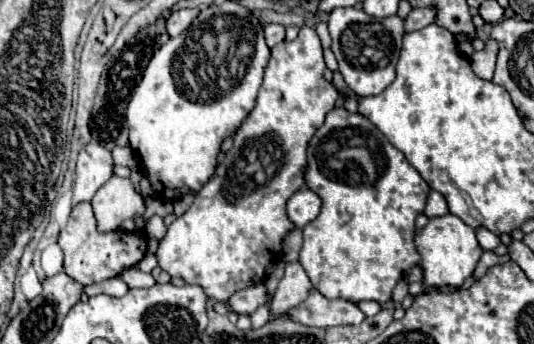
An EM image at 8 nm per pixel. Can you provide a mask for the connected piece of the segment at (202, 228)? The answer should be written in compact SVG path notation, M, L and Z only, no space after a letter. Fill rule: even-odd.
M308 26L300 28L300 34L292 42L282 42L272 48L272 56L268 62L268 68L264 72L264 82L260 86L256 106L250 112L250 116L244 120L244 124L234 134L234 146L228 152L226 160L218 164L214 178L196 192L196 198L192 206L176 218L168 230L166 236L160 240L160 246L155 256L162 270L166 270L170 276L182 278L186 284L202 286L204 294L208 298L214 298L218 302L226 302L234 292L262 284L266 278L266 266L278 258L278 252L282 250L284 236L294 228L294 224L286 216L286 202L288 198L304 184L304 168L306 168L306 146L314 132L324 124L324 116L334 108L334 102L338 98L336 88L324 80L324 58L322 58L322 46L316 32ZM258 136L274 136L274 142L282 144L282 152L286 152L286 164L278 170L278 176L270 180L270 184L262 184L258 192L246 192L246 196L234 196L234 200L226 200L226 192L222 192L222 184L226 184L226 172L230 172L230 164L234 164L234 156L238 156L238 148L242 148L242 140L258 140Z

